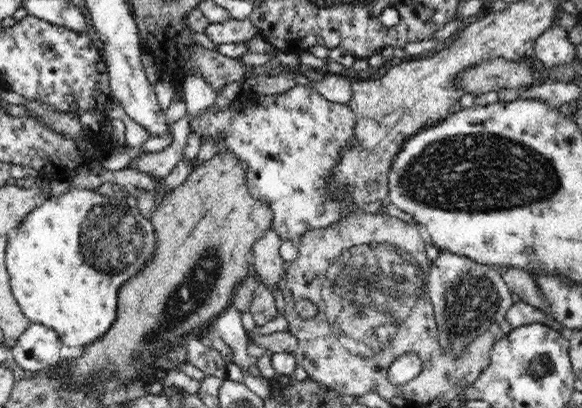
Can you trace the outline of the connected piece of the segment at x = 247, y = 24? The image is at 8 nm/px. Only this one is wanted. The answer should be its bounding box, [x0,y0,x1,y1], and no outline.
[204,18,258,44]

